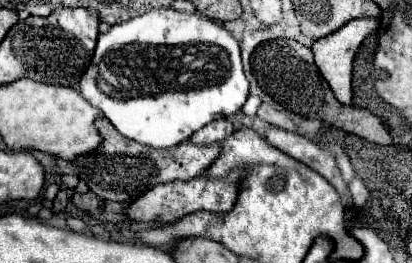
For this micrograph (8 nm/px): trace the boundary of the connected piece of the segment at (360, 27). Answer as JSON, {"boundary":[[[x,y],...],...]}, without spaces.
{"boundary":[[[355,18],[353,22],[347,22],[339,34],[333,34],[329,38],[319,38],[317,42],[313,42],[311,50],[313,50],[313,56],[315,56],[315,64],[319,68],[319,72],[323,74],[323,78],[329,82],[333,94],[337,96],[337,100],[341,104],[351,104],[351,98],[353,98],[353,60],[355,60],[355,54],[361,46],[361,42],[377,30],[377,24],[379,20],[377,18]]]}

